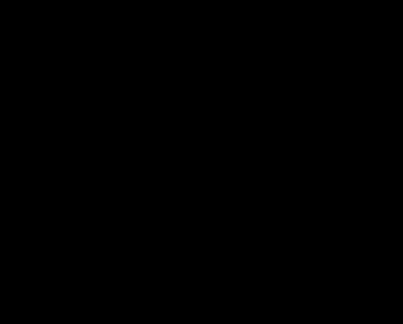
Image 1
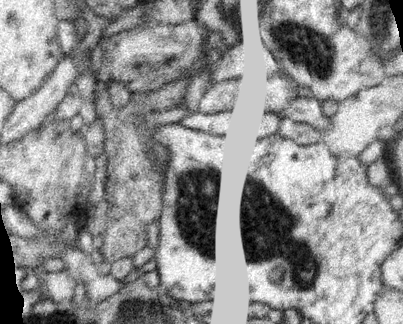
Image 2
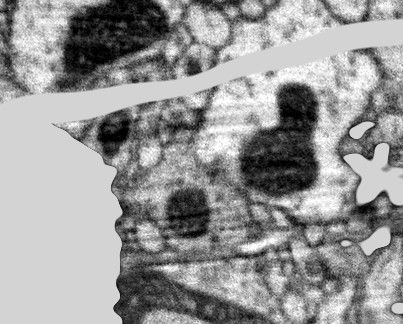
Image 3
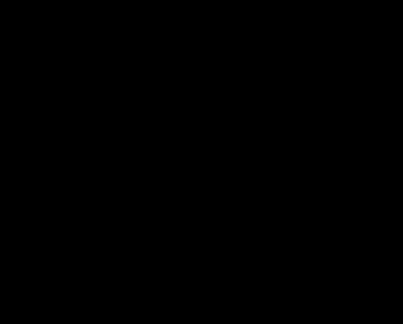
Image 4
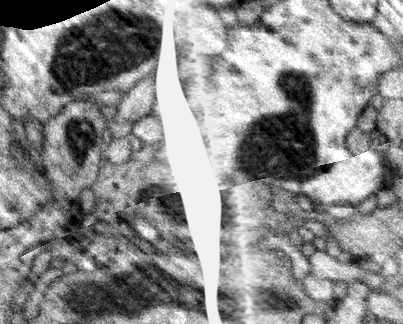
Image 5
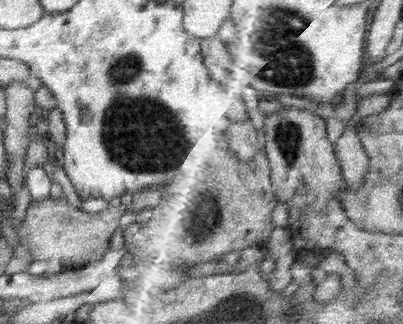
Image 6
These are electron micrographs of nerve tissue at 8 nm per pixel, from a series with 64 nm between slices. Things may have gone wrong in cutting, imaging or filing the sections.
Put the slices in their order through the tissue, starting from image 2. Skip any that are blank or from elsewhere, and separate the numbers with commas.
2, 6, 5, 3

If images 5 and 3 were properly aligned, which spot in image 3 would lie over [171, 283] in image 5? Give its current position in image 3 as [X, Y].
[169, 288]

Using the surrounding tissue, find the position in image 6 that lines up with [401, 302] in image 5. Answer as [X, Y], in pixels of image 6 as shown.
[33, 305]

